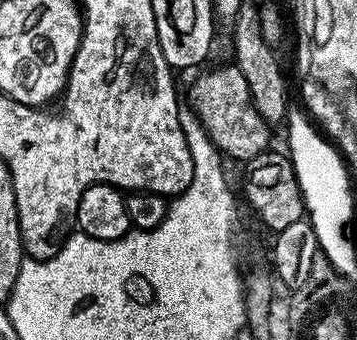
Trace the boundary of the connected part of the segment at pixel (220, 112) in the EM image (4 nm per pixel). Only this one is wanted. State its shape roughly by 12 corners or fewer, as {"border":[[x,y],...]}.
{"border":[[236,63],[195,78],[191,108],[240,163],[270,148]]}

